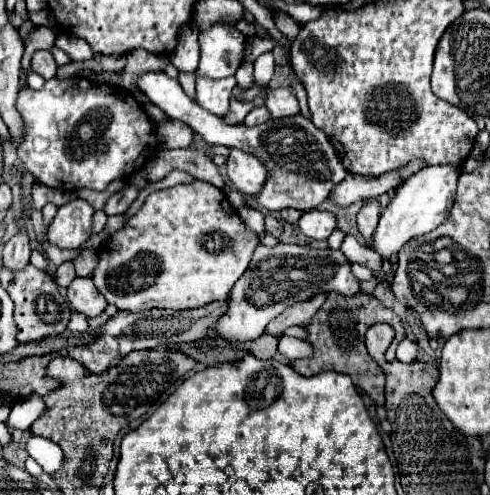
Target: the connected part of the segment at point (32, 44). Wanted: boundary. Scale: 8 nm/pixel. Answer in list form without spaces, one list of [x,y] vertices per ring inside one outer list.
[[[43,25],[35,27],[31,31],[31,35],[29,35],[29,39],[24,42],[24,55],[21,60],[23,71],[30,68],[33,53],[39,51],[39,49],[49,49],[51,51],[55,47],[55,39],[57,39],[57,35],[55,35],[55,31],[51,27],[43,27]]]

